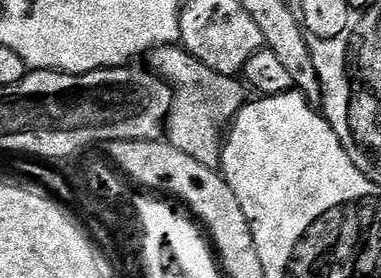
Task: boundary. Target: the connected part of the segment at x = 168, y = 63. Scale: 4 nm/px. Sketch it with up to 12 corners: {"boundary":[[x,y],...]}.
{"boundary":[[178,43],[151,49],[175,92],[167,143],[218,169],[244,81]]}

